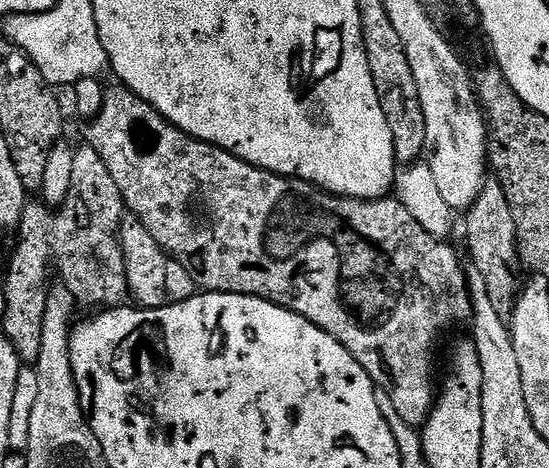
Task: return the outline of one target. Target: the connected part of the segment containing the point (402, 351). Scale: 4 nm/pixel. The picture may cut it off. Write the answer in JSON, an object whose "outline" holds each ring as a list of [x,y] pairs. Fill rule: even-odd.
{"outline":[[[124,86],[109,88],[105,93],[103,106],[96,113],[97,116],[89,124],[85,136],[88,147],[94,148],[107,162],[107,170],[111,170],[111,178],[115,178],[115,186],[123,194],[123,202],[130,213],[136,215],[147,231],[153,236],[159,236],[161,226],[189,226],[187,213],[191,210],[191,222],[195,226],[203,226],[203,210],[209,210],[209,214],[215,214],[215,218],[221,218],[221,230],[219,230],[219,240],[217,244],[211,246],[211,252],[207,252],[207,262],[203,264],[201,270],[194,274],[198,289],[207,292],[226,292],[227,294],[239,294],[240,296],[258,296],[261,300],[270,300],[272,304],[278,304],[280,308],[291,310],[303,318],[307,318],[315,326],[319,326],[331,338],[335,338],[363,366],[365,373],[372,378],[377,388],[387,390],[387,395],[391,398],[395,410],[399,410],[399,418],[407,422],[407,426],[415,429],[424,428],[433,412],[435,403],[435,384],[433,388],[433,351],[437,348],[437,339],[441,332],[448,328],[453,328],[456,324],[472,321],[473,318],[473,297],[469,295],[469,287],[466,284],[466,269],[461,269],[461,260],[457,257],[457,252],[452,248],[451,243],[439,237],[432,237],[415,220],[414,215],[403,206],[403,203],[396,198],[382,198],[380,200],[357,200],[353,196],[335,196],[332,192],[324,192],[321,188],[316,188],[314,184],[309,184],[305,180],[299,180],[292,176],[277,176],[273,172],[268,172],[262,168],[251,166],[243,162],[235,154],[231,154],[222,148],[216,148],[214,144],[208,144],[202,140],[196,140],[194,136],[189,136],[183,130],[179,130],[168,120],[163,118],[150,104],[143,102],[135,93]]]}

